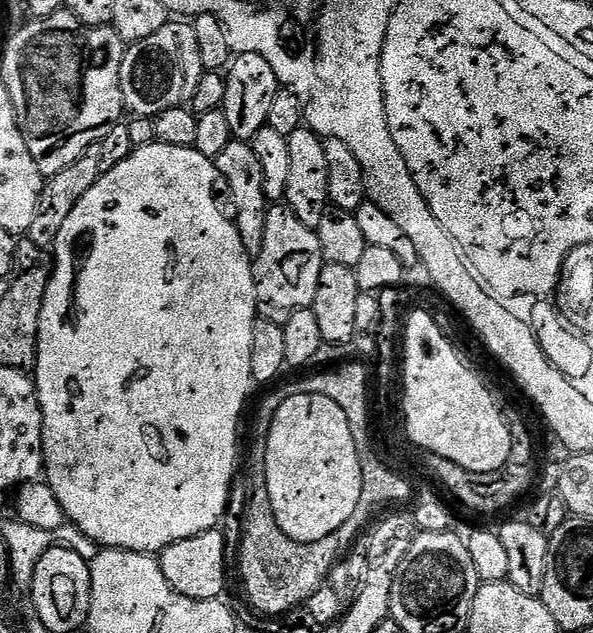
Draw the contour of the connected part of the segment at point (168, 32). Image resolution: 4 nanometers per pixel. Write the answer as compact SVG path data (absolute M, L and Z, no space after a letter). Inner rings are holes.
M186 21L168 22L164 29L152 33L152 37L144 37L144 41L127 46L120 65L120 89L125 110L134 111L130 113L135 116L153 117L164 113L164 109L185 107L193 100L203 74L200 45L196 45L193 26Z

